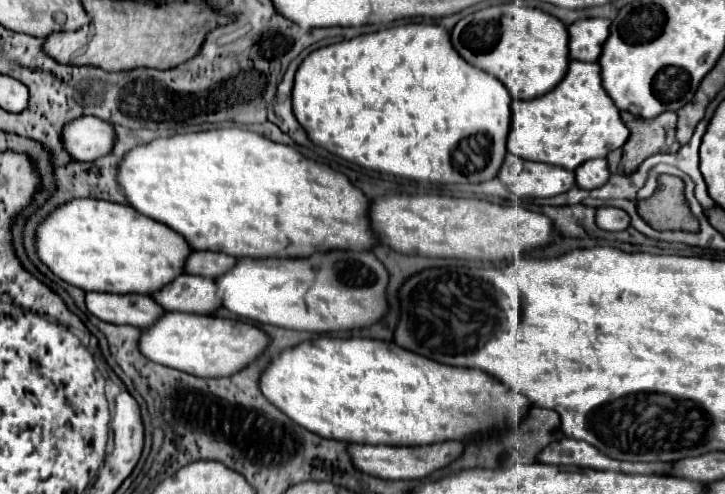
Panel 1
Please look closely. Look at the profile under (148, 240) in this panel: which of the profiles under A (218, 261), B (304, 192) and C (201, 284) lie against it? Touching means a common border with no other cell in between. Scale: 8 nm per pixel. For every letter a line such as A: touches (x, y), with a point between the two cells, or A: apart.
A: touches (184, 260)
B: touches (162, 224)
C: touches (166, 283)

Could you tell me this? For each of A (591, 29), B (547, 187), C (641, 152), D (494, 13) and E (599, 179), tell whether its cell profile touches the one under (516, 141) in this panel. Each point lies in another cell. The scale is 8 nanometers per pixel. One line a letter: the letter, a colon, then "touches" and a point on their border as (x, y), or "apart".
A: touches (583, 60)
B: touches (542, 162)
C: touches (628, 135)
D: touches (555, 86)
E: touches (588, 161)

